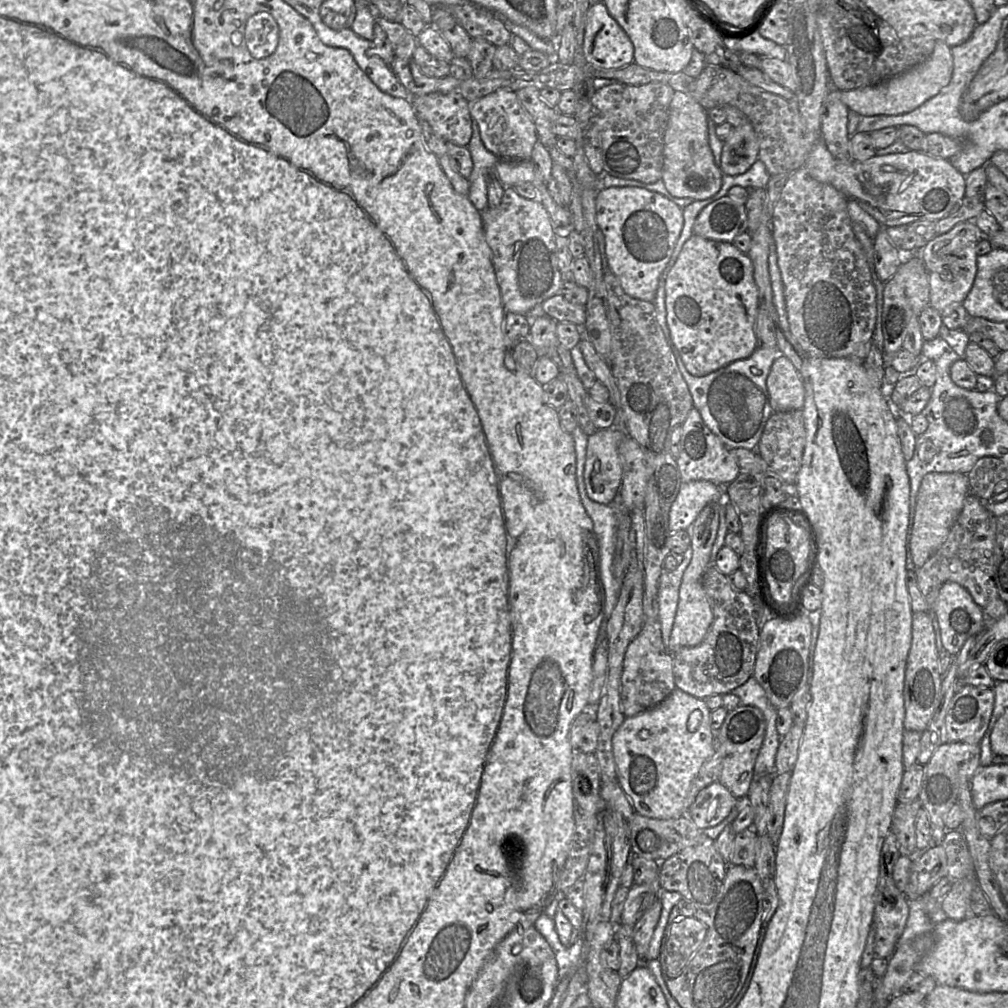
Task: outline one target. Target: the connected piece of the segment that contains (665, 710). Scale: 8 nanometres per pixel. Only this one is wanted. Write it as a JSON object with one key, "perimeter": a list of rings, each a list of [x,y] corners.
{"perimeter":[[[676,689],[660,704],[644,712],[625,717],[612,738],[616,777],[636,813],[655,819],[677,819],[687,815],[687,797],[702,765],[716,751],[716,734],[711,726],[711,710],[704,699]]]}

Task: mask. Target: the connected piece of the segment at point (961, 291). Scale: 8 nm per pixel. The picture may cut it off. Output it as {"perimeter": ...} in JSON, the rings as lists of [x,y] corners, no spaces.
{"perimeter":[[[973,221],[961,222],[948,232],[934,236],[920,251],[928,274],[930,303],[939,313],[952,303],[962,303],[977,272],[976,244],[982,236]]]}

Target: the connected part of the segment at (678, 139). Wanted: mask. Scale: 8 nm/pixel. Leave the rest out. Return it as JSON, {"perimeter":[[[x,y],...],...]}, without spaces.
{"perimeter":[[[675,91],[668,110],[663,138],[663,174],[661,180],[669,193],[678,198],[705,200],[717,194],[723,173],[715,163],[707,134],[707,111],[692,97]]]}

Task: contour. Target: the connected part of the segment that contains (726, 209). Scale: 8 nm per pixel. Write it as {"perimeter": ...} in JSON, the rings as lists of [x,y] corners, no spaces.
{"perimeter":[[[727,194],[702,209],[694,222],[693,231],[705,239],[733,243],[736,236],[747,231],[747,222],[745,205],[735,202]]]}

